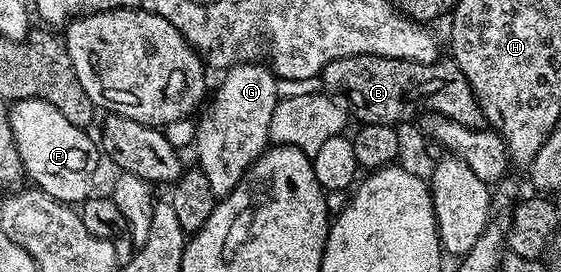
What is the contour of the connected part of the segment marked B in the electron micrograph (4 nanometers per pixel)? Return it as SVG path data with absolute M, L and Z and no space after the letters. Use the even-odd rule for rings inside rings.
M348 56L327 64L319 79L324 95L330 96L362 125L400 126L404 120L418 114L442 116L468 128L485 128L487 124L463 70L459 70L452 58L438 58L433 64L420 64L382 56Z

